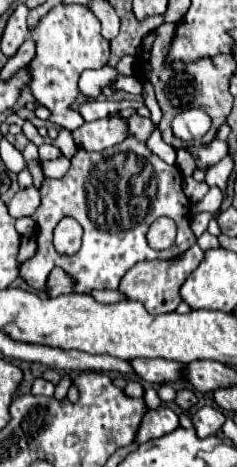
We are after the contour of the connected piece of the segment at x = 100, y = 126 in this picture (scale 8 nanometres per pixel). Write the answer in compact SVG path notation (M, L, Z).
M103 117L91 123L83 123L71 131L73 141L83 151L103 151L107 147L119 145L127 139L129 123L125 117Z

